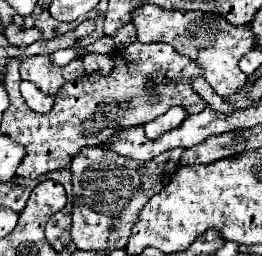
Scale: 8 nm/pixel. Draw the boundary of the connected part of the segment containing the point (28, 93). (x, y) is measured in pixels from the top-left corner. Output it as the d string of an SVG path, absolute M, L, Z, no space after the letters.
M22 82L20 84L20 92L22 92L22 98L28 102L30 110L36 110L38 114L50 112L50 108L54 104L54 96L42 94L32 82Z

